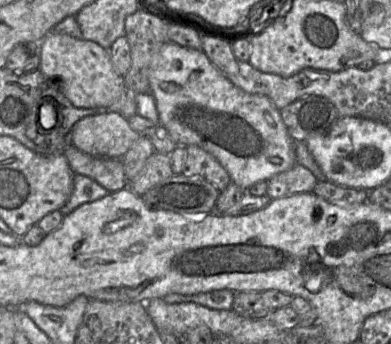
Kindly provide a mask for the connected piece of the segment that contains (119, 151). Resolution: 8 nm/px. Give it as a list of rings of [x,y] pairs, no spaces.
[[[104,112],[75,123],[70,131],[70,142],[92,156],[122,158],[140,136],[131,129],[128,118],[117,112]]]

